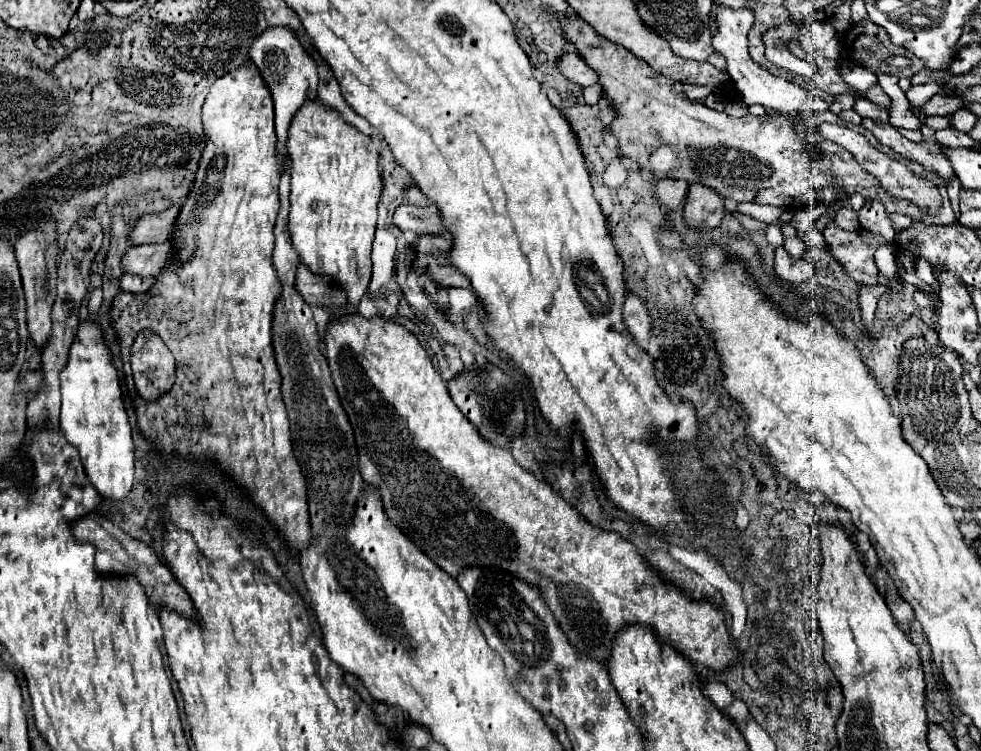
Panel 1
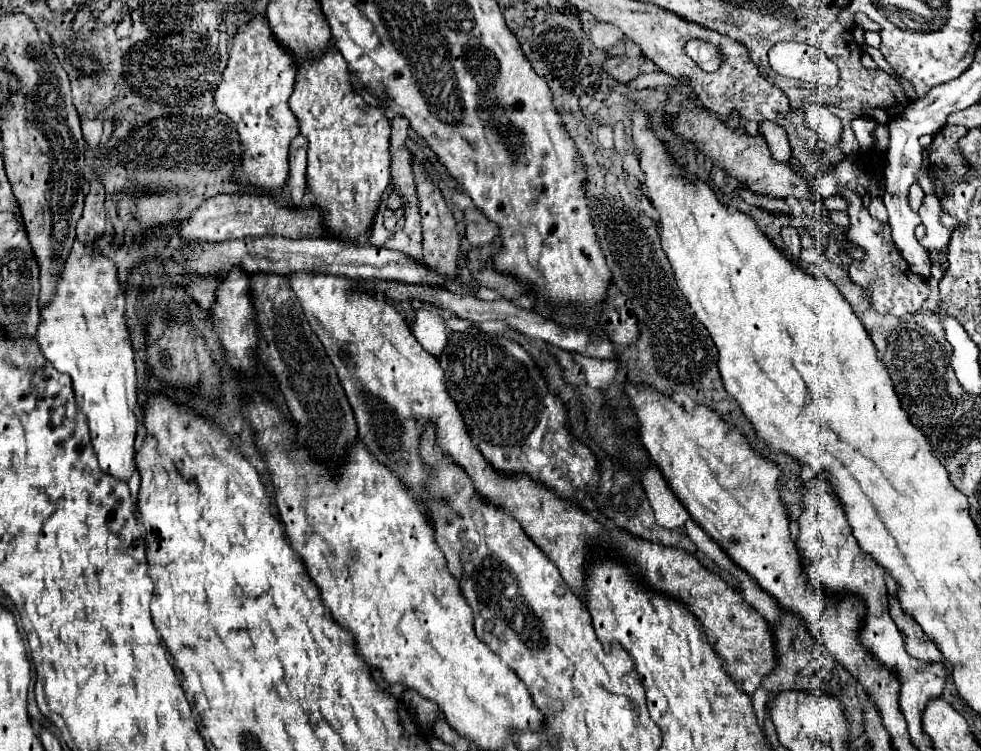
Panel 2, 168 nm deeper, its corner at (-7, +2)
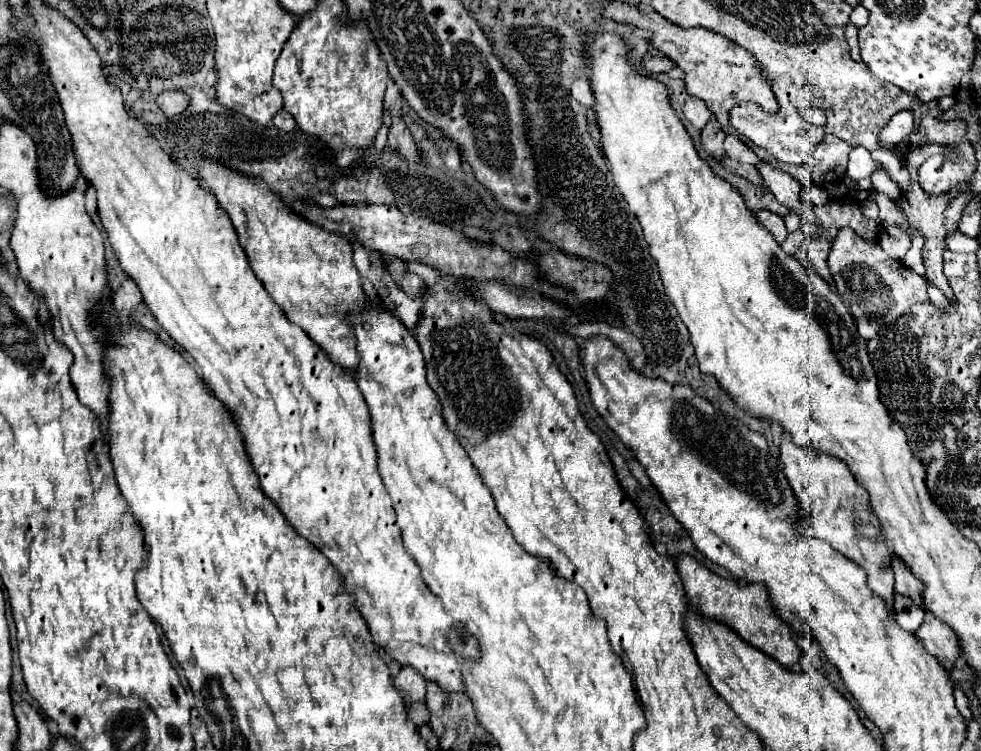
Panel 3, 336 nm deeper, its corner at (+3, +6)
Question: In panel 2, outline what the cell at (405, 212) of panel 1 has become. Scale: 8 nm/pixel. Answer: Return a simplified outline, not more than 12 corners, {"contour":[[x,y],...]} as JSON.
{"contour":[[476,209],[462,211],[466,241],[492,243],[496,225]]}

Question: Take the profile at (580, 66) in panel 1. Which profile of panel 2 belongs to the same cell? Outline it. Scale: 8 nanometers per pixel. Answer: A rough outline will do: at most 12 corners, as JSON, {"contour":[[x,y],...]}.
{"contour":[[608,57],[602,69],[616,81],[632,81],[644,57]]}

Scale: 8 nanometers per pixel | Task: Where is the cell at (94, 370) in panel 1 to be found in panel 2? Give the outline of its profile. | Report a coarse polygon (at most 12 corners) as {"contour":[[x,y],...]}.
{"contour":[[76,241],[36,343],[100,469],[136,471],[134,353],[110,259]]}

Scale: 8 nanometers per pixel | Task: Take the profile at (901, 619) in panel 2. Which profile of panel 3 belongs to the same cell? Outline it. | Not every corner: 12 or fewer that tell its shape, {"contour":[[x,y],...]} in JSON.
{"contour":[[940,619],[916,631],[924,649],[954,669],[960,657],[956,633]]}

